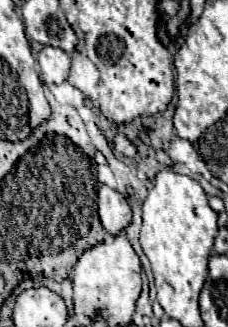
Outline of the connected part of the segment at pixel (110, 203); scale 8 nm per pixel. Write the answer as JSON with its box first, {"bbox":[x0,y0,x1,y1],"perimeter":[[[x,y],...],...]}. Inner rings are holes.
{"bbox":[97,185,131,235],"perimeter":[[[99,185],[97,197],[99,197],[97,199],[99,217],[101,217],[101,223],[107,229],[107,233],[111,233],[111,235],[121,233],[131,221],[131,207],[129,207],[127,199],[107,185]]]}

